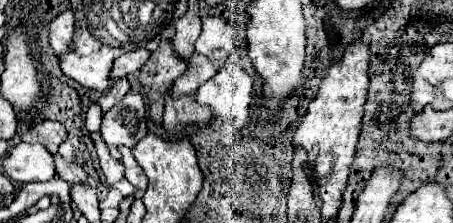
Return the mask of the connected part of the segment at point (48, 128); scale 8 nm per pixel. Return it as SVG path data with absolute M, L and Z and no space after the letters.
M44 120L44 122L34 124L28 132L20 134L20 140L28 142L28 144L36 144L38 142L38 144L46 146L48 152L56 154L58 146L66 140L66 128L60 122Z

